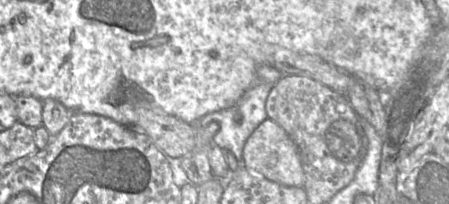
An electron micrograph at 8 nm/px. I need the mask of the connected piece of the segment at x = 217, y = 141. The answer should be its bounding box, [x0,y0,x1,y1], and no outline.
[195,64,283,162]

